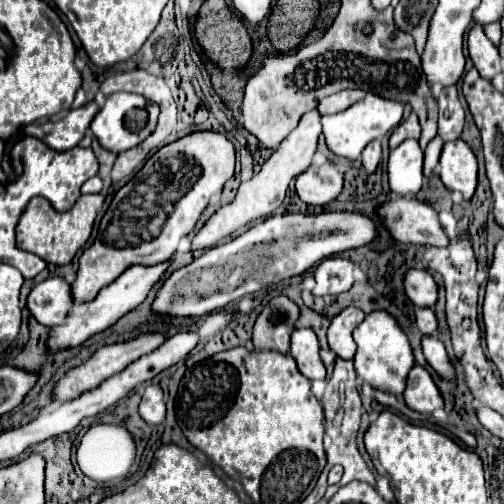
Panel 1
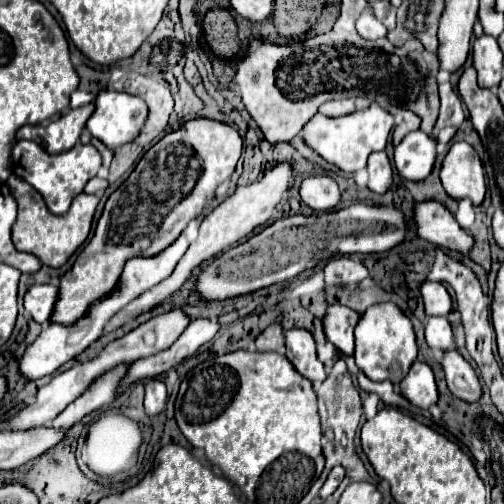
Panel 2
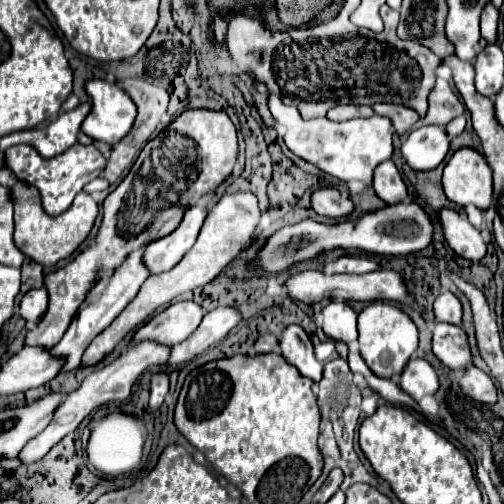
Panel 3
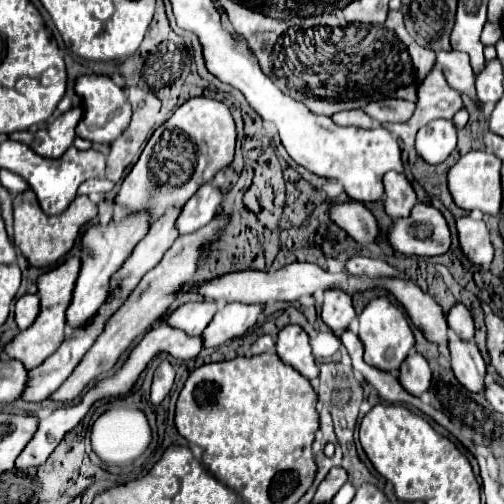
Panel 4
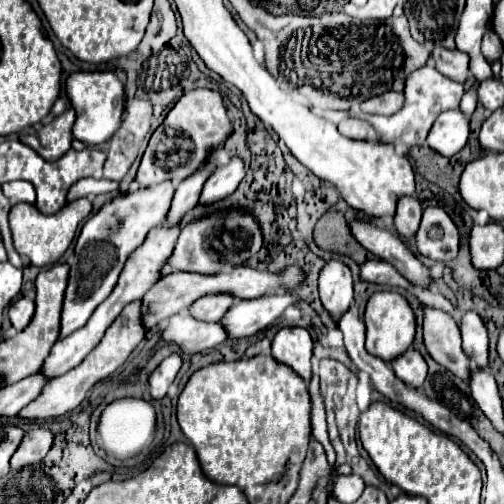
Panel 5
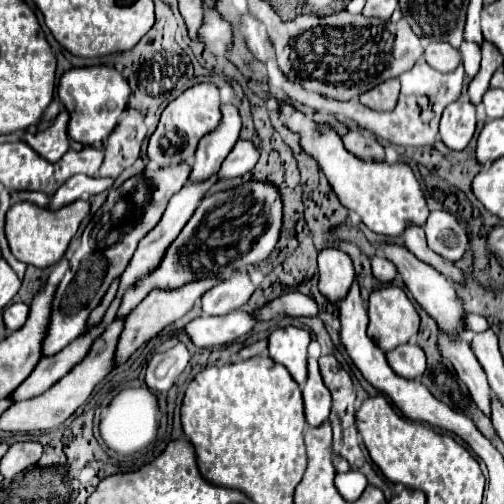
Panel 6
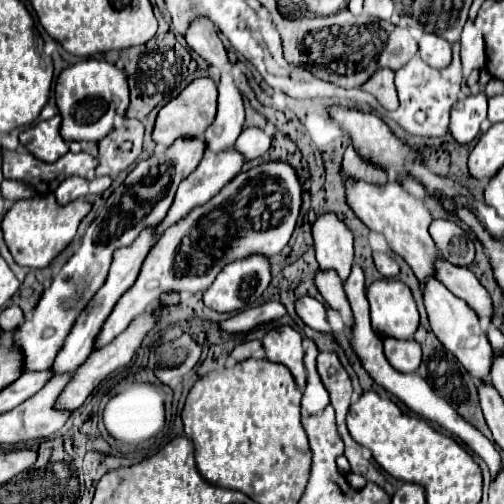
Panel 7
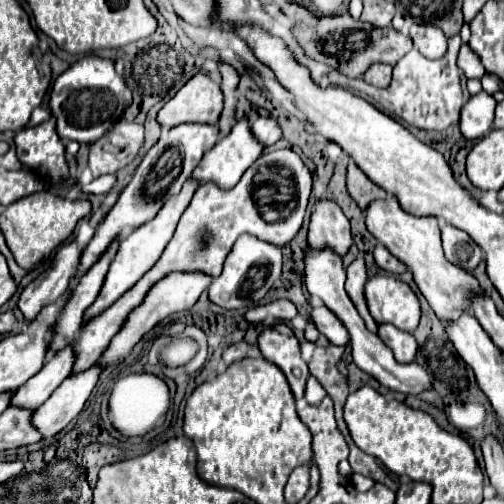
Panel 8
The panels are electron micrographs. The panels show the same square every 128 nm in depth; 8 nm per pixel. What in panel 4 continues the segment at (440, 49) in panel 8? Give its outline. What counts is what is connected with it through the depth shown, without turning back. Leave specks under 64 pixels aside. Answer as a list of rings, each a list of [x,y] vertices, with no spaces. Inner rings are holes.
[[[438,52],[436,62],[442,66],[442,72],[448,80],[448,84],[458,90],[460,94],[466,94],[476,106],[480,106],[482,102],[476,96],[476,88],[474,88],[474,72],[470,66],[468,56],[464,56],[464,52]]]

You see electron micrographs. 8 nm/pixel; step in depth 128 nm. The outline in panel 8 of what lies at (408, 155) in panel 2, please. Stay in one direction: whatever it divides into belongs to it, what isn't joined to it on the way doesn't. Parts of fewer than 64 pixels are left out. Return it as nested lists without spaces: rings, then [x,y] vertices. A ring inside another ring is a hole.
[[[478,92],[462,106],[460,132],[466,140],[478,140],[492,128],[494,106],[496,106],[496,100],[486,92]]]

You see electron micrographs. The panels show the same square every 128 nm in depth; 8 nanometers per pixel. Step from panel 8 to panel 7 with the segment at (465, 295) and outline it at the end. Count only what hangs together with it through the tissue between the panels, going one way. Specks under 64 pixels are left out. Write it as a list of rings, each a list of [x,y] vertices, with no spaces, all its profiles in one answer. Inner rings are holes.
[[[340,170],[342,178],[344,178],[344,190],[346,190],[346,202],[348,206],[354,210],[354,214],[374,232],[380,232],[390,250],[400,254],[410,268],[414,270],[418,280],[424,280],[426,276],[434,274],[432,268],[432,260],[438,256],[438,250],[428,234],[428,226],[432,222],[432,214],[430,210],[424,206],[424,202],[416,196],[412,196],[398,180],[386,182],[384,186],[376,186],[376,184],[368,184],[364,180],[354,180],[352,176],[348,176],[344,170]]]

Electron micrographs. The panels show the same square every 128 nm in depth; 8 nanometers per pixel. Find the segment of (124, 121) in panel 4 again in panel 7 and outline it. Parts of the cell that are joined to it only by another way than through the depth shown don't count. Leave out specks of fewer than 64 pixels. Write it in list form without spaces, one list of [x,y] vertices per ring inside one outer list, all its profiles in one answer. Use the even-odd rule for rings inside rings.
[[[84,60],[66,68],[56,80],[56,104],[62,116],[62,138],[66,142],[100,142],[114,124],[116,110],[128,108],[126,76],[106,60]]]

